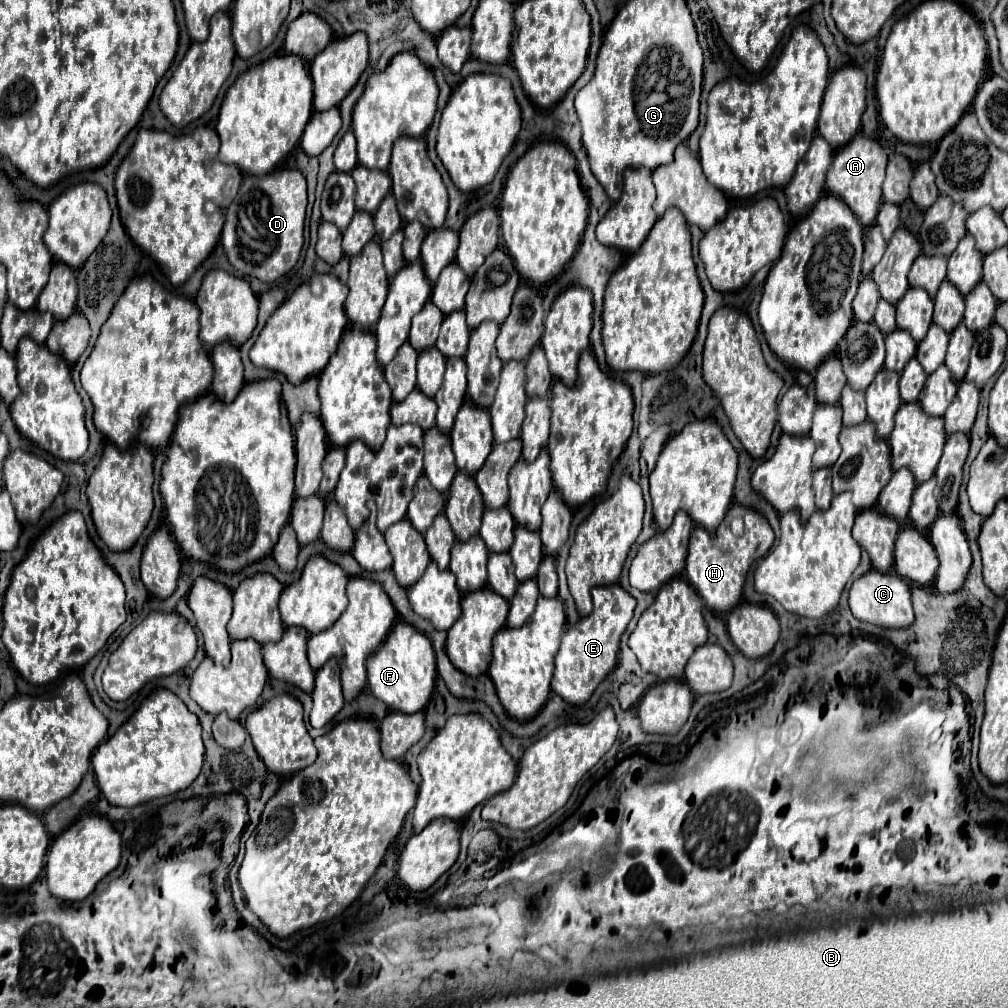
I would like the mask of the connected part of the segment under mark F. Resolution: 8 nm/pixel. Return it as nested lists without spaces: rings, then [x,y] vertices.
[[[397,621],[387,635],[385,643],[367,659],[367,683],[377,699],[381,699],[391,711],[415,713],[421,711],[435,687],[435,653],[431,641],[405,621]]]

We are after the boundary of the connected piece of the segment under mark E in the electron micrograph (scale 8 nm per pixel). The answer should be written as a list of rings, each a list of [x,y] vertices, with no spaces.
[[[619,583],[599,585],[593,589],[591,597],[593,611],[563,633],[561,647],[555,655],[551,689],[571,705],[585,703],[593,695],[595,687],[607,677],[607,673],[615,669],[619,639],[625,633],[635,611],[635,599],[631,599],[631,595],[623,591]]]

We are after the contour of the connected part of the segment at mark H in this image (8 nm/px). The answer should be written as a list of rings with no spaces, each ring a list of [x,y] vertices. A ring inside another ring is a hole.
[[[733,505],[715,533],[709,533],[703,527],[695,527],[691,533],[689,555],[685,565],[691,587],[701,595],[709,609],[731,611],[741,601],[741,591],[749,567],[753,565],[753,561],[757,561],[769,551],[773,539],[773,529],[765,515],[743,505]]]

